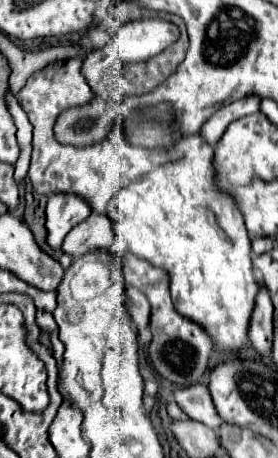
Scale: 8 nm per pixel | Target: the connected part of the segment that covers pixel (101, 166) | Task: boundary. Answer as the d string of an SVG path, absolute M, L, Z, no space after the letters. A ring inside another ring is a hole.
M82 59L48 63L44 69L30 75L18 99L34 127L34 151L28 171L34 191L40 195L74 193L86 199L94 213L106 213L114 223L114 233L126 241L130 253L170 273L170 293L180 315L202 325L226 351L248 345L248 321L258 295L258 283L252 271L250 237L244 227L242 213L238 211L234 197L216 185L214 147L202 141L200 133L182 135L168 149L138 147L128 141L126 123L122 119L116 121L114 129L100 143L86 147L58 143L54 137L54 123L58 115L70 107L88 105L94 99L94 91L82 75Z

